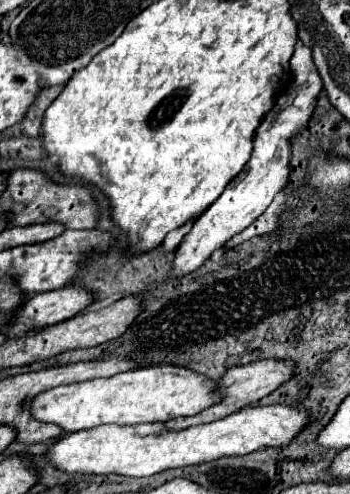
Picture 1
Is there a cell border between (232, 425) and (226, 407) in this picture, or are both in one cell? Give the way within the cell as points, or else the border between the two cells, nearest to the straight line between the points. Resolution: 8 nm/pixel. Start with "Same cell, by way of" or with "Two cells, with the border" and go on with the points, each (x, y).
Two cells, with the border (165, 423), (168, 429), (181, 431), (191, 426), (222, 420), (243, 408), (258, 405)

